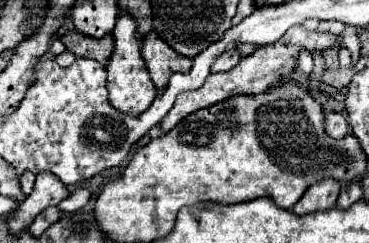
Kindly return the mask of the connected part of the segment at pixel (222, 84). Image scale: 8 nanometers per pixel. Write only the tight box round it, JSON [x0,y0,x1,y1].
[159,25,339,133]

